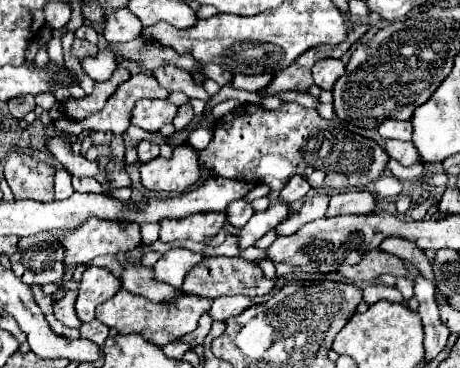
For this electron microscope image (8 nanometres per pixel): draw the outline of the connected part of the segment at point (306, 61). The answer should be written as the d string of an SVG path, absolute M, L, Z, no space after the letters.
M355 27L351 31L351 35L339 43L339 45L325 45L325 47L313 47L311 51L305 51L305 55L301 55L291 67L279 71L273 75L273 83L269 83L269 87L265 87L263 97L267 95L277 95L281 91L295 91L295 93L307 93L309 87L313 85L313 77L311 77L311 67L323 59L323 57L343 57L345 51L349 51L349 47L367 31L369 27Z

